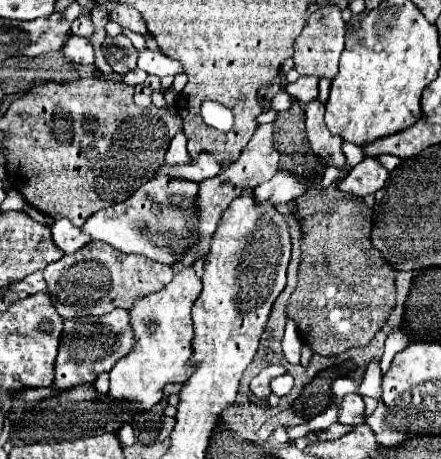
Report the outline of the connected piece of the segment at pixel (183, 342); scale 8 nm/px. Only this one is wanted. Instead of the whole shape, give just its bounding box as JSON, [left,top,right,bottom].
[108,265,200,413]

